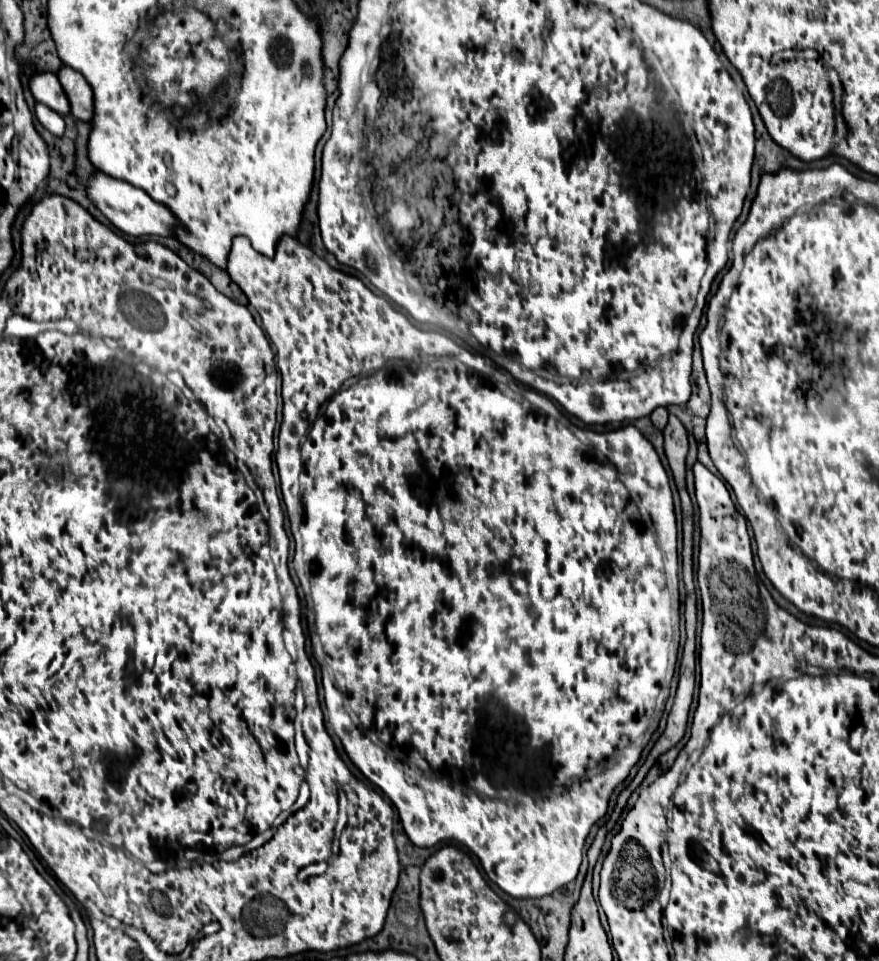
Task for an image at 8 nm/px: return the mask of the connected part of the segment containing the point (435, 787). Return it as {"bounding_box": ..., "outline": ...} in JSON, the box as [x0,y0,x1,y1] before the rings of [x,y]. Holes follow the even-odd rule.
{"bounding_box":[226,237,679,899],"outline":[[[236,237],[228,255],[226,271],[258,311],[282,375],[284,419],[280,427],[276,463],[282,481],[282,497],[288,507],[288,519],[302,517],[304,505],[300,531],[298,521],[290,521],[290,529],[294,537],[302,533],[304,539],[304,561],[310,569],[316,629],[328,657],[324,669],[324,689],[334,733],[340,737],[348,757],[362,771],[362,775],[380,787],[382,793],[396,805],[402,827],[414,845],[434,847],[442,841],[464,843],[464,847],[468,847],[482,861],[480,865],[484,867],[488,879],[508,895],[516,899],[536,899],[554,893],[556,889],[576,879],[582,863],[584,841],[592,825],[606,815],[612,791],[628,777],[630,769],[637,764],[643,749],[657,730],[679,660],[678,529],[668,475],[654,447],[632,425],[604,433],[589,428],[578,429],[570,425],[568,419],[560,415],[546,397],[534,391],[526,391],[530,399],[532,395],[536,397],[534,407],[548,405],[548,413],[566,423],[570,429],[560,421],[558,425],[556,421],[548,423],[546,415],[536,411],[520,393],[508,385],[508,375],[504,371],[492,367],[482,355],[474,355],[462,349],[442,333],[414,327],[404,313],[392,309],[386,299],[374,295],[360,279],[332,269],[298,239],[294,241],[292,237],[282,237],[276,247],[276,257],[268,259],[256,253],[246,237]],[[390,359],[402,359],[404,363],[384,365]],[[350,377],[352,385],[344,391],[338,391]],[[324,401],[326,405],[322,415],[318,415],[318,409]],[[348,709],[358,715],[360,725],[352,721]]]}

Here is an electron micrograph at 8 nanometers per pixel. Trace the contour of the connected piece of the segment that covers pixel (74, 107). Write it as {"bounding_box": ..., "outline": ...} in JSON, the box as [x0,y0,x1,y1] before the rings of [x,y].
{"bounding_box":[58,65,94,121],"outline":[[[62,65],[62,69],[58,69],[58,81],[70,101],[70,115],[80,119],[80,121],[90,121],[94,115],[94,97],[90,91],[90,85],[84,81],[84,77]]]}

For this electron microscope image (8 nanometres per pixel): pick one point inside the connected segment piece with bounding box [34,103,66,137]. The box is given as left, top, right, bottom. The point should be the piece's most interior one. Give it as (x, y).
(46, 117)

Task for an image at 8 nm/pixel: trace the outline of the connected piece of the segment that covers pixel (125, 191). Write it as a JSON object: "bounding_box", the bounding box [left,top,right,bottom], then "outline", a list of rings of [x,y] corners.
{"bounding_box":[84,173,176,237],"outline":[[[92,173],[90,179],[84,185],[84,191],[88,199],[94,203],[94,207],[120,231],[132,237],[142,237],[142,235],[160,235],[160,237],[170,237],[172,227],[176,225],[174,215],[160,203],[150,201],[146,193],[134,185],[128,185],[126,181],[108,177],[104,173]]]}

